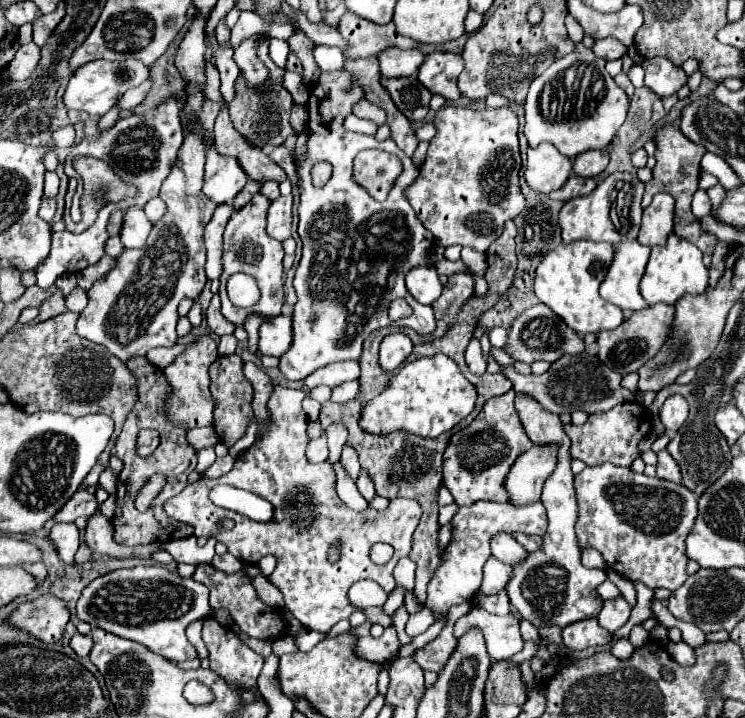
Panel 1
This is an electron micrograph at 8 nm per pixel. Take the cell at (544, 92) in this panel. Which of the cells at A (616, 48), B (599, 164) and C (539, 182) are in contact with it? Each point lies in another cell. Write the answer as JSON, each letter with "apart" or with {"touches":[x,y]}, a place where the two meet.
{"A":{"touches":[598,55]},"B":{"touches":[588,150]},"C":{"touches":[554,146]}}

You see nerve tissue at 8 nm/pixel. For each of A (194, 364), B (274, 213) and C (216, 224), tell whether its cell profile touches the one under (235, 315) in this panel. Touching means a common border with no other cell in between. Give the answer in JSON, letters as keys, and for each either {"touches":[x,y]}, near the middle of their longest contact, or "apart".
{"A":"apart","B":{"touches":[265,226]},"C":{"touches":[223,243]}}

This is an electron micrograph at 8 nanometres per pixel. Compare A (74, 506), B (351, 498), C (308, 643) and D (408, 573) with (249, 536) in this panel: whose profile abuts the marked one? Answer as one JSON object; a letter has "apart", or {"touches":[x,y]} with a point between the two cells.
{"A":"apart","B":{"touches":[340,497]},"C":{"touches":[314,630]},"D":{"touches":[394,568]}}

